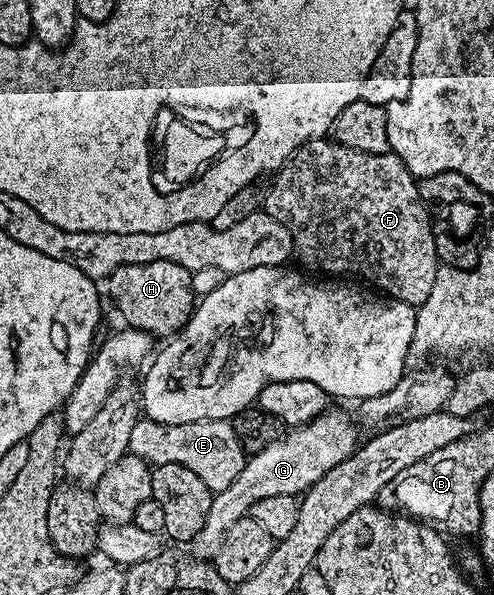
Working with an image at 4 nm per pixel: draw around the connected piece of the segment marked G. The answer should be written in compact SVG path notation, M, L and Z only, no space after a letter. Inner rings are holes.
M329 409L310 424L291 428L266 449L251 454L245 460L244 467L234 483L220 493L213 494L206 523L190 543L191 554L198 559L213 558L226 531L238 519L251 512L254 502L266 498L267 495L302 495L332 467L346 460L356 448L356 425L342 411Z

